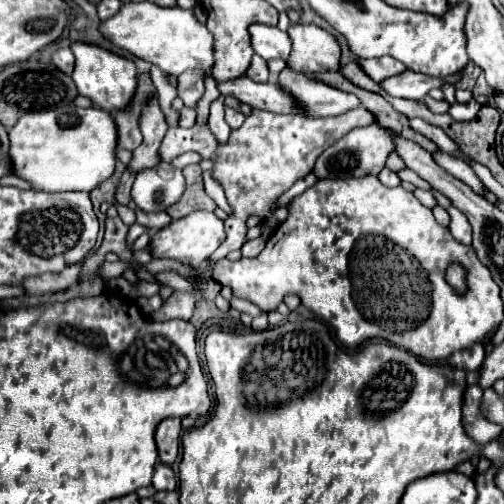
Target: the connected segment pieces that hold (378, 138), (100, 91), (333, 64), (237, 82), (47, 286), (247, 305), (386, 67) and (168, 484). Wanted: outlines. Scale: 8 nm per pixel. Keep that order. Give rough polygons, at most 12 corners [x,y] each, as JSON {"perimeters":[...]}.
{"perimeters":[[[354,128],[324,150],[318,178],[378,176],[396,150],[390,128]],[[96,44],[70,46],[74,82],[116,112],[136,90],[136,64]],[[316,24],[288,28],[298,72],[336,72],[340,44]],[[248,76],[216,82],[222,96],[280,114],[300,112],[292,94]],[[80,262],[60,274],[28,278],[28,294],[46,294],[72,286],[80,276]],[[232,298],[230,304],[238,312],[250,314],[252,318],[260,316],[262,310],[240,298]],[[390,56],[360,60],[374,82],[402,74],[406,66]],[[154,466],[152,486],[156,490],[176,490],[176,476],[170,466]]]}

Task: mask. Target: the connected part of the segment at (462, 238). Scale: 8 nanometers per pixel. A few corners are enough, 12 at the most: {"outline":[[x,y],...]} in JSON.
{"outline":[[448,208],[450,232],[462,244],[472,244],[472,228],[458,208]]}

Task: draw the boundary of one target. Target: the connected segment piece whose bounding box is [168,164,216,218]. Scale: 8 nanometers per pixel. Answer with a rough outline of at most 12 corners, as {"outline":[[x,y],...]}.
{"outline":[[198,164],[184,170],[186,194],[168,212],[184,218],[194,210],[216,210],[204,192]]}

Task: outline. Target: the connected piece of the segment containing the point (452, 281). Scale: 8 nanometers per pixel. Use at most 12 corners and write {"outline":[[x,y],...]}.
{"outline":[[450,264],[446,272],[448,284],[458,292],[466,292],[466,270]]}

